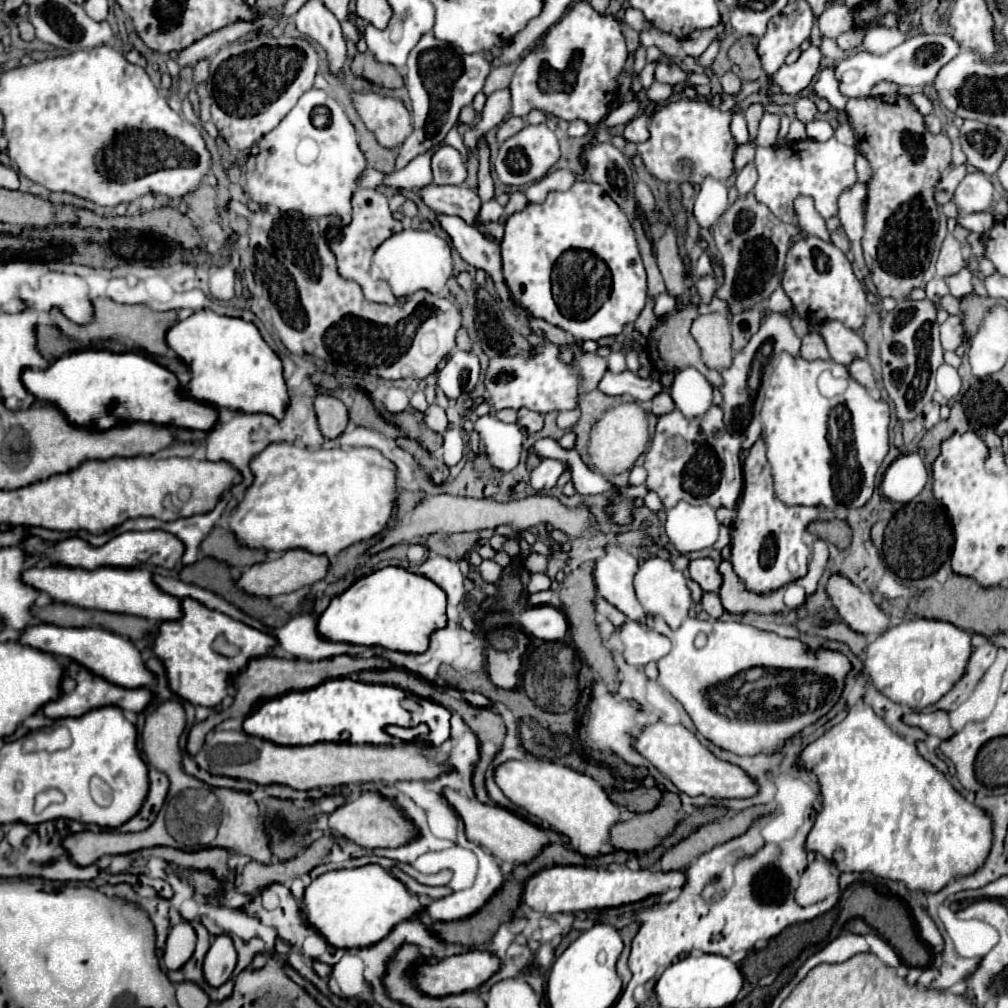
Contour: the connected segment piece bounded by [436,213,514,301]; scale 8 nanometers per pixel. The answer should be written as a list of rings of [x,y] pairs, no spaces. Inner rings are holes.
[[[438,213],[436,221],[450,235],[452,245],[462,255],[462,259],[466,263],[474,265],[476,269],[484,269],[494,279],[500,297],[506,301],[514,301],[504,283],[504,277],[502,277],[500,247],[494,241],[490,241],[484,233],[480,233],[480,229],[476,225],[470,225],[464,219]]]

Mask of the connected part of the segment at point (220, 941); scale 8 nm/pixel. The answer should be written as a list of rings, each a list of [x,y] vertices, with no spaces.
[[[218,935],[204,959],[204,977],[212,987],[224,985],[236,967],[236,949],[228,935]]]

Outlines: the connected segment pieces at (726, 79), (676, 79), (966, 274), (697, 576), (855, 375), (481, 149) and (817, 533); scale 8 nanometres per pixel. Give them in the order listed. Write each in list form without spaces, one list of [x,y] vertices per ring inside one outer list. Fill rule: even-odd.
[[[732,71],[724,73],[722,79],[720,79],[720,83],[722,83],[724,93],[728,93],[728,95],[738,95],[738,93],[740,93],[740,85],[742,85],[742,83],[740,83],[740,77],[734,75]]]
[[[658,63],[656,65],[656,81],[666,83],[666,85],[676,85],[686,79],[686,71],[680,65],[666,65]]]
[[[962,269],[958,275],[952,275],[950,279],[946,279],[946,283],[950,287],[950,293],[958,299],[972,293],[972,273],[968,269]]]
[[[712,559],[690,561],[688,573],[690,573],[690,579],[702,587],[702,591],[718,591],[722,585],[722,577],[718,575],[718,567]]]
[[[854,359],[848,365],[848,373],[854,381],[858,381],[860,385],[864,385],[866,389],[874,389],[874,375],[872,375],[872,367],[866,359]]]
[[[484,143],[478,145],[478,153],[480,153],[480,169],[478,169],[478,195],[482,201],[490,201],[494,199],[494,183],[490,177],[490,169],[488,169],[488,147]]]
[[[840,519],[814,521],[814,523],[810,523],[808,531],[818,539],[824,539],[826,543],[836,545],[838,549],[846,549],[852,543],[850,525],[846,521],[840,521]]]

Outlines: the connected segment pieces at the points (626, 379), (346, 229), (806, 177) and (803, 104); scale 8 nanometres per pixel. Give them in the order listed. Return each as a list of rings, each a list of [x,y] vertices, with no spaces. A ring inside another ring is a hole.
[[[608,369],[602,377],[602,381],[598,383],[598,389],[606,395],[632,397],[640,403],[648,403],[658,391],[662,391],[662,385],[660,385],[660,381],[654,381],[654,379],[642,379],[628,369],[622,373],[612,373]]]
[[[358,189],[354,193],[354,199],[352,199],[352,221],[350,221],[350,225],[342,225],[338,217],[326,217],[326,223],[328,225],[324,229],[324,237],[336,255],[338,273],[346,279],[354,279],[362,287],[366,299],[370,299],[374,303],[396,303],[396,297],[390,291],[390,287],[386,285],[386,281],[372,277],[374,251],[386,239],[390,239],[392,235],[396,235],[404,229],[402,223],[392,217],[392,211],[388,209],[388,199],[382,193],[378,193],[376,189]]]
[[[836,137],[828,141],[804,139],[794,141],[788,145],[774,145],[774,147],[758,147],[754,165],[758,169],[758,181],[754,185],[754,197],[768,205],[770,211],[782,219],[784,223],[796,223],[794,201],[800,195],[808,195],[814,199],[818,213],[824,219],[830,219],[838,213],[838,195],[856,183],[854,173],[854,159],[856,149],[842,145]]]
[[[800,97],[800,99],[798,99],[798,103],[796,103],[796,117],[798,117],[802,123],[814,121],[816,113],[818,113],[818,107],[816,107],[816,103],[814,103],[812,99],[808,99],[808,97]]]

